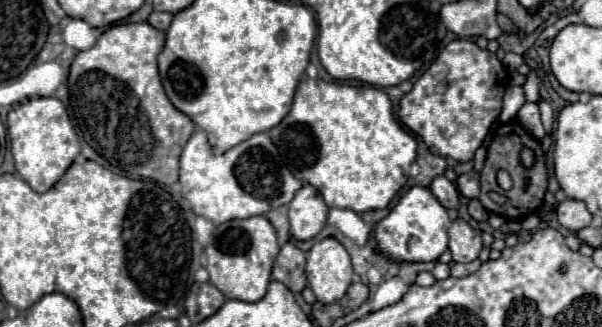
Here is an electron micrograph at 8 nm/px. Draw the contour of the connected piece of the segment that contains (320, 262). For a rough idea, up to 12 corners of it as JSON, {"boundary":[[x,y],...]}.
{"boundary":[[333,237],[307,253],[317,301],[335,303],[351,285],[347,249]]}

